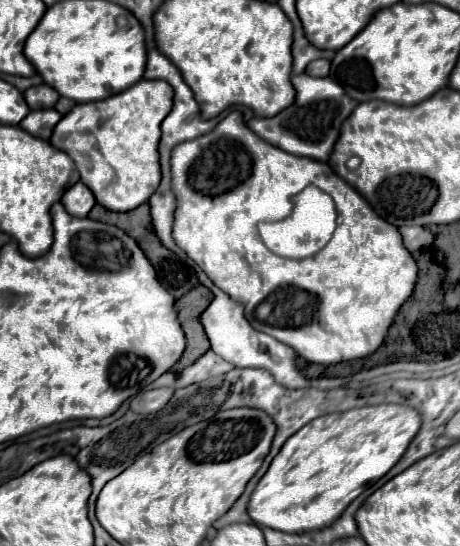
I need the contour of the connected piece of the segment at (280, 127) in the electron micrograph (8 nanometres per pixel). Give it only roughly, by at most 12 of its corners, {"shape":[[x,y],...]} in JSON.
{"shape":[[292,76],[296,100],[248,126],[326,162],[358,102],[332,78]]}

